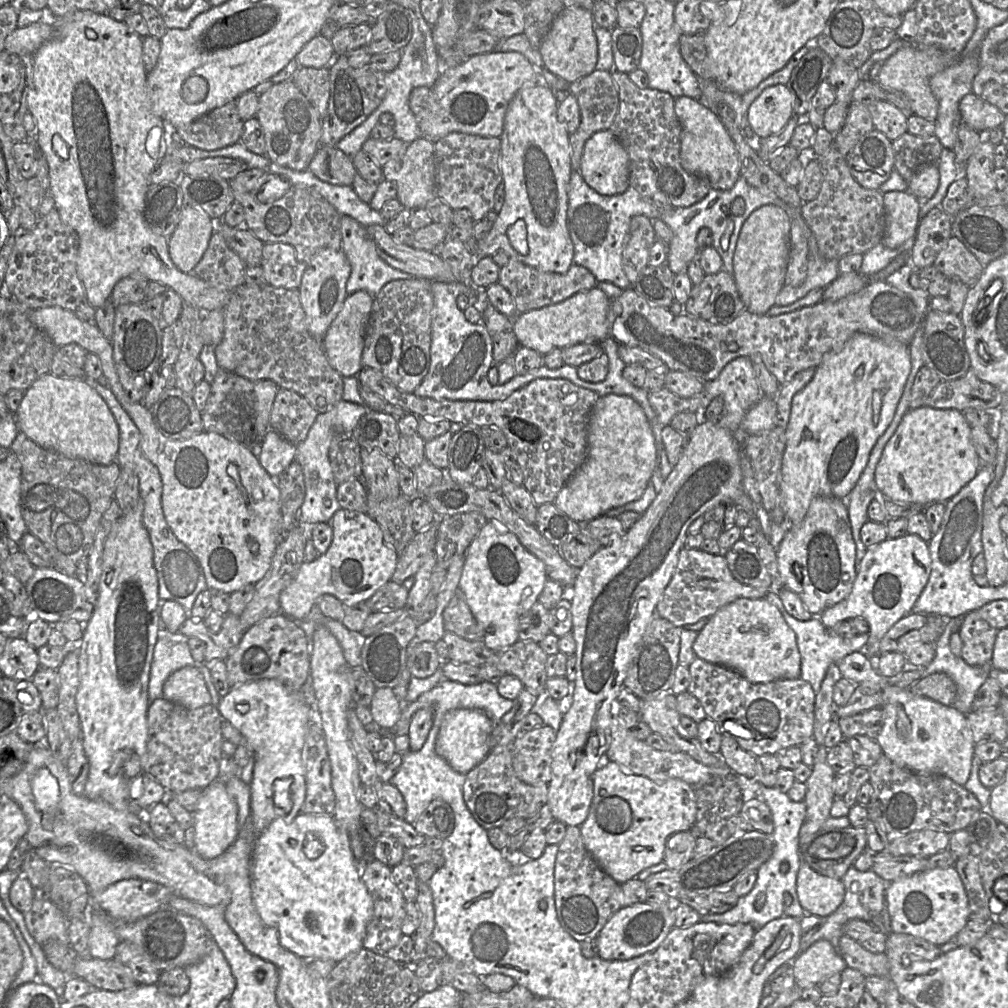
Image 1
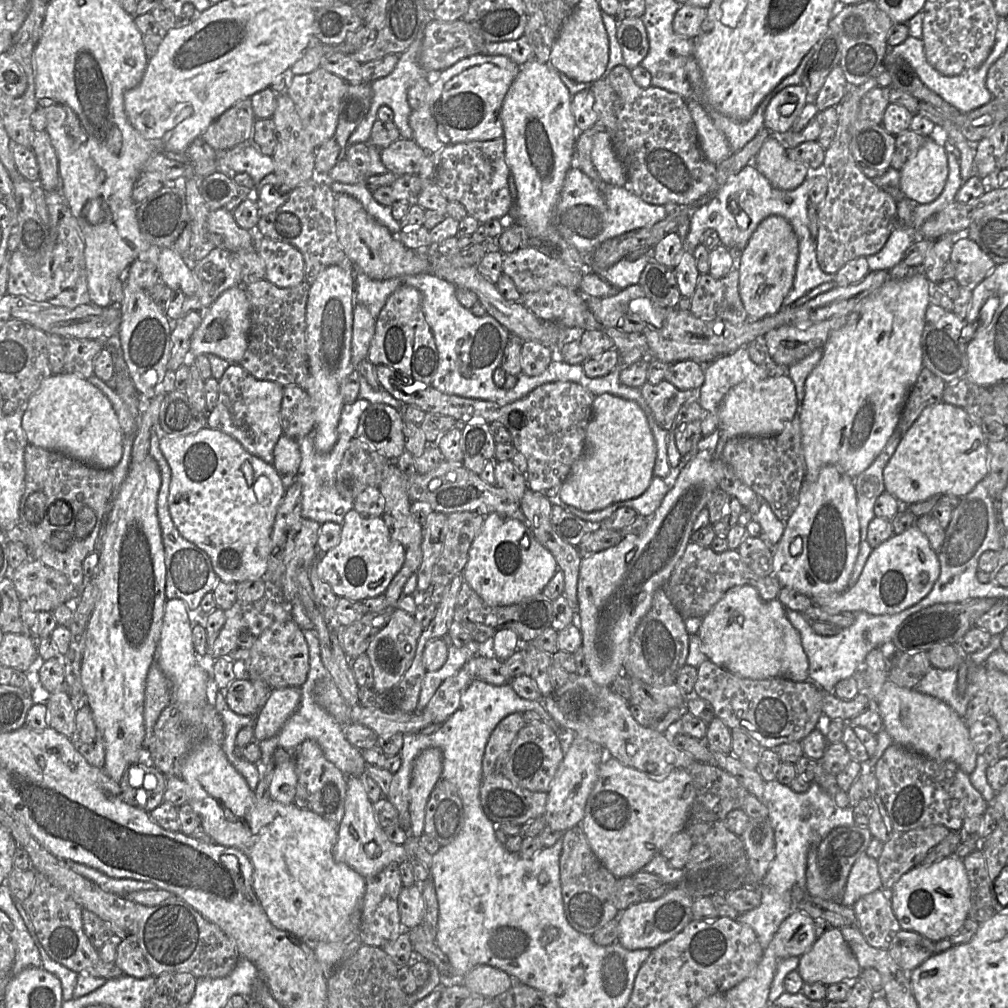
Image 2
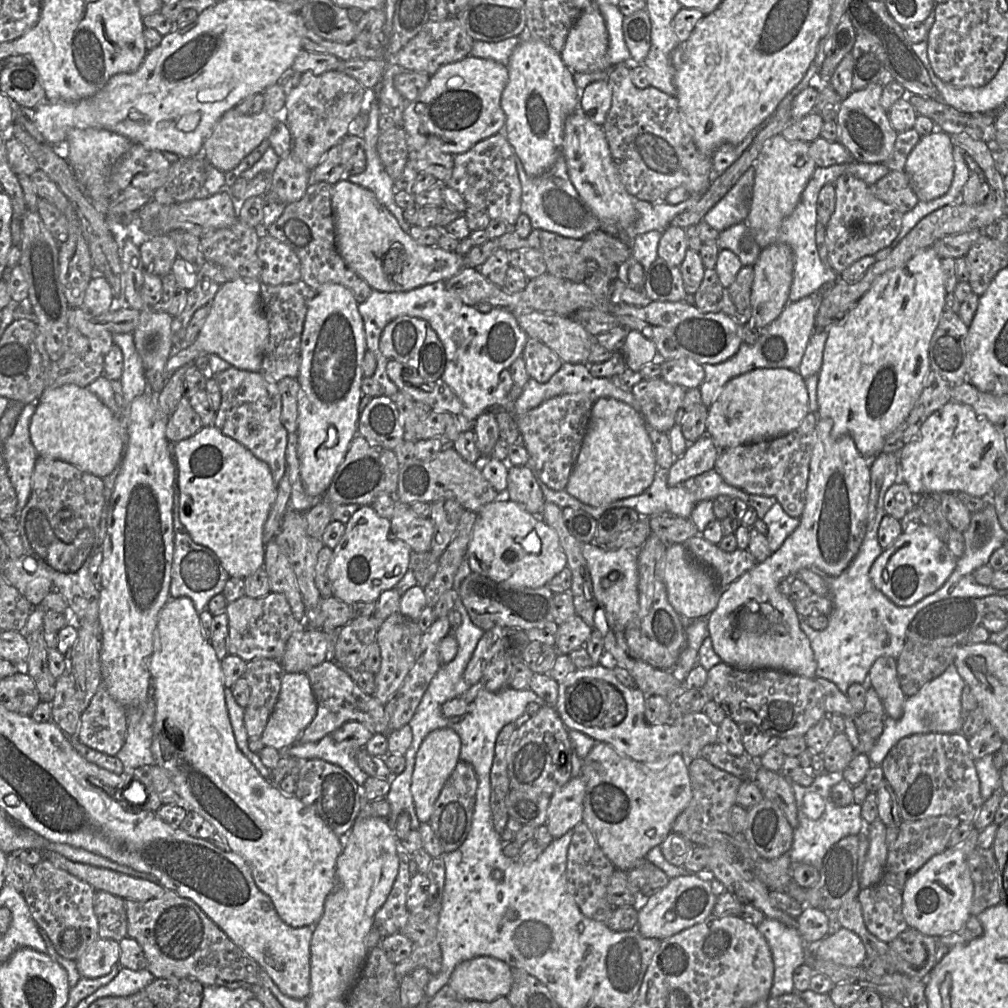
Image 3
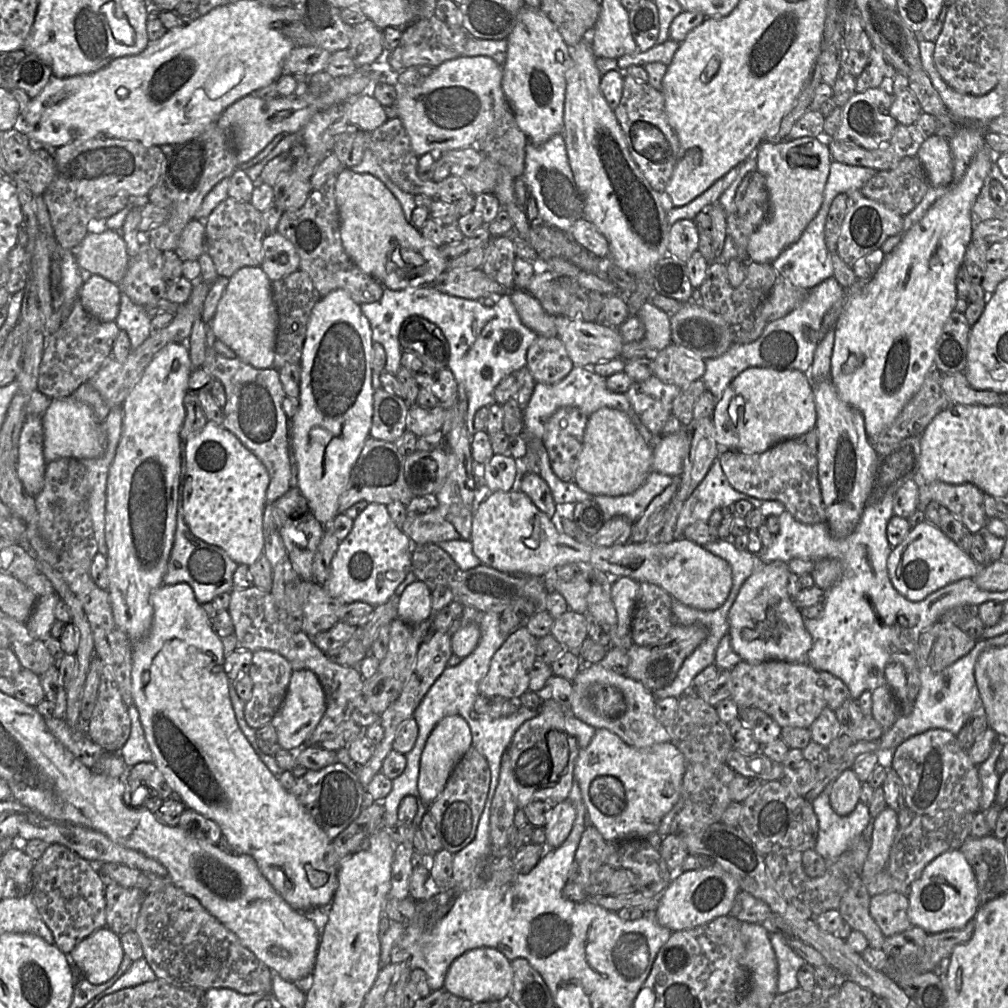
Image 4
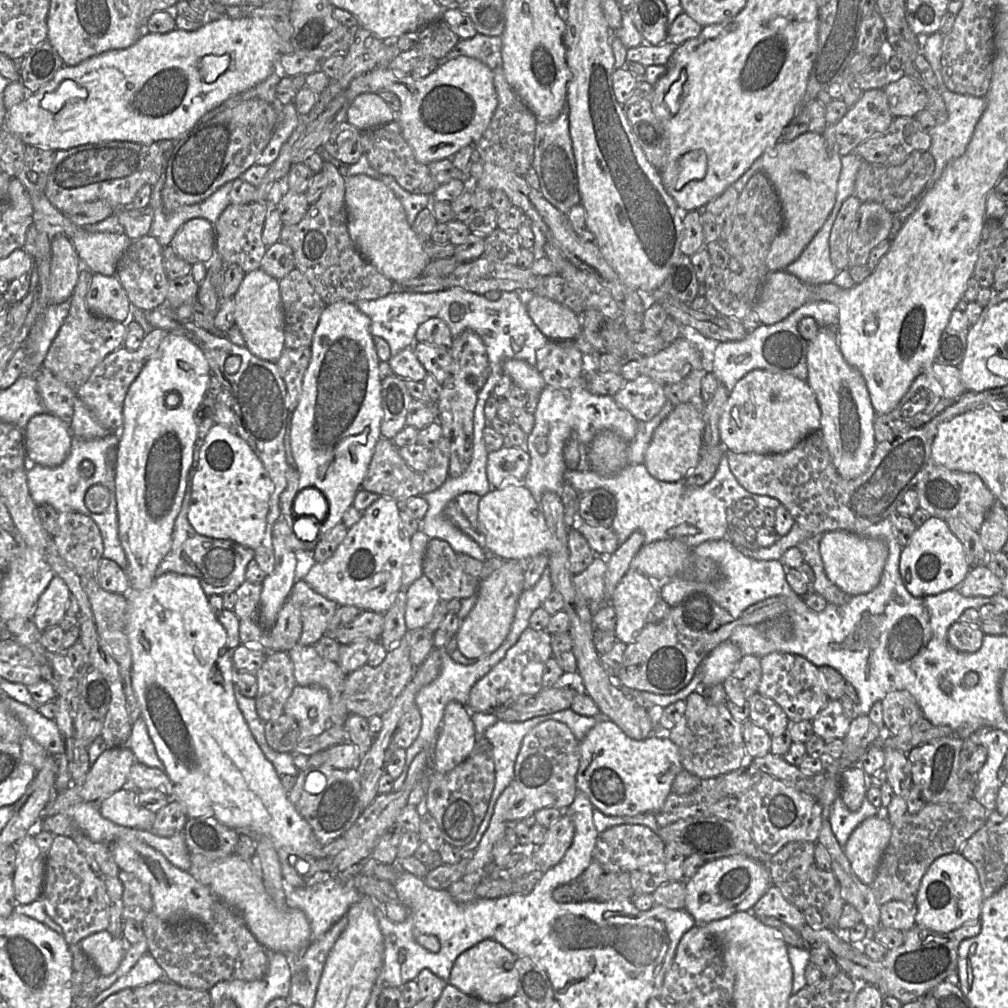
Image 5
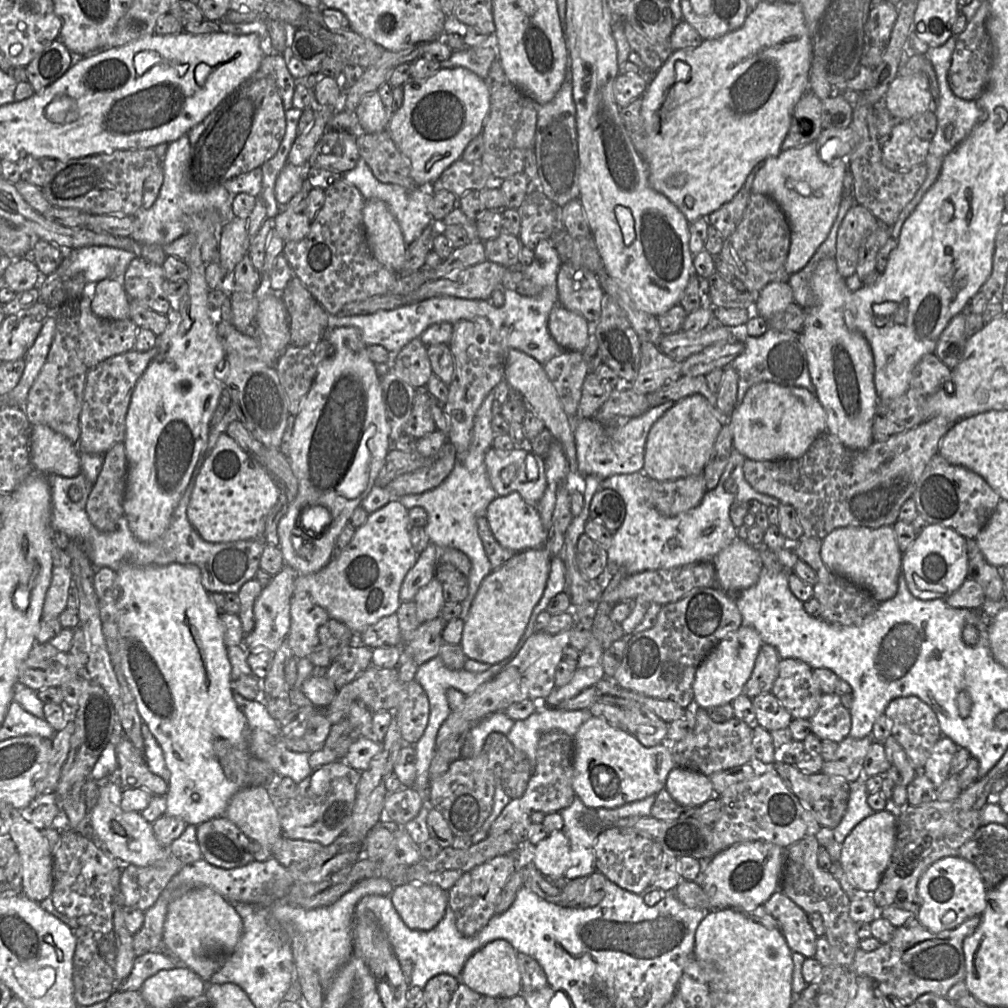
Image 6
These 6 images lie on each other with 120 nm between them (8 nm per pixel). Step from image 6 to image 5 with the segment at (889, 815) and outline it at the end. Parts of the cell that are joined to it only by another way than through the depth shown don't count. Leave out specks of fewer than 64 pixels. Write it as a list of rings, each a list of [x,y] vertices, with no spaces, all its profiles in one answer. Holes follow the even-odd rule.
[[[878,816],[865,819],[850,835],[844,854],[864,884],[872,885],[891,836],[891,823]]]

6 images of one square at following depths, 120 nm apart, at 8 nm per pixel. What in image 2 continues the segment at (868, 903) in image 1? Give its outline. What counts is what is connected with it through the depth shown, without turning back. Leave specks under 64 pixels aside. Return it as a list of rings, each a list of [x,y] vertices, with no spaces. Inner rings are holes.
[[[864,852],[851,868],[841,903],[853,907],[862,896],[882,888],[877,860]]]

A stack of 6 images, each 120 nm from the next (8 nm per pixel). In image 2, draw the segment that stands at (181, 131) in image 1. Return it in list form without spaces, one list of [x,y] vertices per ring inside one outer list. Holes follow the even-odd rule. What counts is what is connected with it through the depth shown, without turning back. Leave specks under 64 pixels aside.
[[[251,99],[240,100],[214,120],[201,138],[215,151],[226,151],[251,140],[255,121]]]

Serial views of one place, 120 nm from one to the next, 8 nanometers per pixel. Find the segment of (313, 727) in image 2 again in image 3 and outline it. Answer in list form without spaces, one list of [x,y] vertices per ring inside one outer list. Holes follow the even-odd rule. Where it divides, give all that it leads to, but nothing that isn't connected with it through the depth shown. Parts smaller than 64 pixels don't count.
[[[329,734],[316,742],[297,741],[285,751],[280,751],[280,755],[300,759],[321,759],[335,764],[346,771],[361,787],[368,775],[357,764],[356,754],[359,749],[355,743],[337,742]]]

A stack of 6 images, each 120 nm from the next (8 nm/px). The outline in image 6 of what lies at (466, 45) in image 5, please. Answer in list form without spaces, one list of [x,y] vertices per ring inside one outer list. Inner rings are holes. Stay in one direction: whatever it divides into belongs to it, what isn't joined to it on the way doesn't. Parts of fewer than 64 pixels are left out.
[[[491,33],[477,46],[454,51],[449,59],[441,62],[441,67],[464,67],[486,79],[493,61],[497,58],[499,58],[498,39],[496,33]]]

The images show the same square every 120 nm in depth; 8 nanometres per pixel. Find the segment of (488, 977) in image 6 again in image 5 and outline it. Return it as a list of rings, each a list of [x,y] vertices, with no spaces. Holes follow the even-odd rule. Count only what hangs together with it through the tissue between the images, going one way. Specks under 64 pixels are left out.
[[[483,940],[457,957],[447,980],[448,984],[487,1003],[503,1002],[517,995],[518,992],[516,958],[513,953],[497,941]]]

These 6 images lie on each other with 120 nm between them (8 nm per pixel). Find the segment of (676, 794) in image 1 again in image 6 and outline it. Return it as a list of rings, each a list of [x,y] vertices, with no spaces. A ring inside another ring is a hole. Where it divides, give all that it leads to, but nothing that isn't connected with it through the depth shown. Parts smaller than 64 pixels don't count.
[[[592,716],[573,739],[572,786],[589,810],[617,808],[657,794],[665,788],[668,774],[676,766],[668,743],[646,747],[627,730],[612,726],[602,717]]]

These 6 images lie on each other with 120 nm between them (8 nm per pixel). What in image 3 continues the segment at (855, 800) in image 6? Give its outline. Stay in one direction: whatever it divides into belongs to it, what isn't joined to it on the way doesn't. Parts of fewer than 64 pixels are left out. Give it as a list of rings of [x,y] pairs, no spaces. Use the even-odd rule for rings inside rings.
[[[823,772],[814,777],[808,786],[790,781],[797,806],[798,825],[793,830],[793,841],[788,854],[791,862],[802,862],[817,868],[821,867],[827,851],[839,840],[849,835],[858,835],[867,828],[867,822],[861,816],[861,805],[852,803],[845,807],[836,806],[830,797],[830,791],[836,783],[836,776]]]

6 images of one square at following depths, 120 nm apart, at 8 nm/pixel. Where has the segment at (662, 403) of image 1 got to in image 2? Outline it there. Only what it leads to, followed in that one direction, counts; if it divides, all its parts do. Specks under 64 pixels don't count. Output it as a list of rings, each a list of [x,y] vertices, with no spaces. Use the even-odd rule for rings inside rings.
[[[666,380],[657,384],[645,382],[640,392],[652,411],[656,422],[666,430],[674,427],[674,418],[687,401],[698,401],[699,390],[680,390]]]

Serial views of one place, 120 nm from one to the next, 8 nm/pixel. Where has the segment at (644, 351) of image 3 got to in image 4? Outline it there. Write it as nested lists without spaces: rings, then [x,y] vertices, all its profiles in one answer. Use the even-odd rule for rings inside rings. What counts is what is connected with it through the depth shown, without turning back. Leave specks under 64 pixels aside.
[[[646,302],[637,316],[644,325],[644,339],[650,347],[661,351],[671,343],[670,316],[667,313]]]

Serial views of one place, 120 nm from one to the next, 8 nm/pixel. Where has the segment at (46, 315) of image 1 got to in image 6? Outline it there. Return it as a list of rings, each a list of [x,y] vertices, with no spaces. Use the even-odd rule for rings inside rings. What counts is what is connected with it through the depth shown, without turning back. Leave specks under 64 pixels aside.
[[[224,432],[202,465],[190,497],[187,516],[200,536],[210,543],[265,537],[267,518],[279,494],[280,488],[274,477]]]

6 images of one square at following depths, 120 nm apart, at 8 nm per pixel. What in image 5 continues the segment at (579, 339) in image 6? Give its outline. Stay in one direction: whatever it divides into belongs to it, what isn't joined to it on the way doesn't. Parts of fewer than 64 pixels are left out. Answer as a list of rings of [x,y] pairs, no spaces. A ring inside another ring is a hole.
[[[533,295],[527,302],[527,310],[549,340],[574,340],[583,330],[581,316],[545,297]]]

